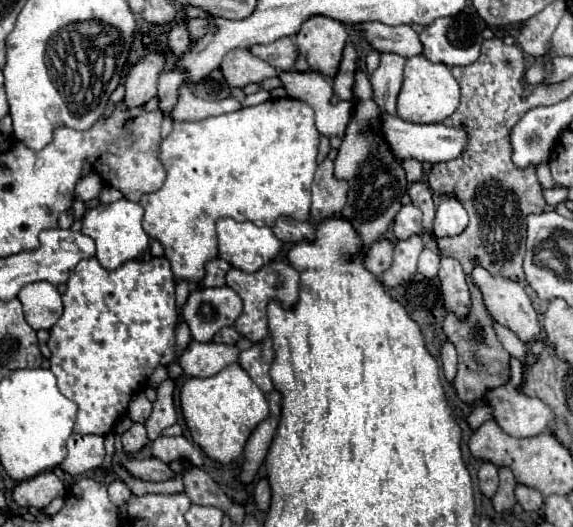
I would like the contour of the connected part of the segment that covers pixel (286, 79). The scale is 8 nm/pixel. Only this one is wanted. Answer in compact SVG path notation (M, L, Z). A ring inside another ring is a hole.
M279 72L279 80L287 96L307 102L315 112L315 124L327 138L343 138L347 124L355 112L355 100L333 102L333 84L319 72Z

